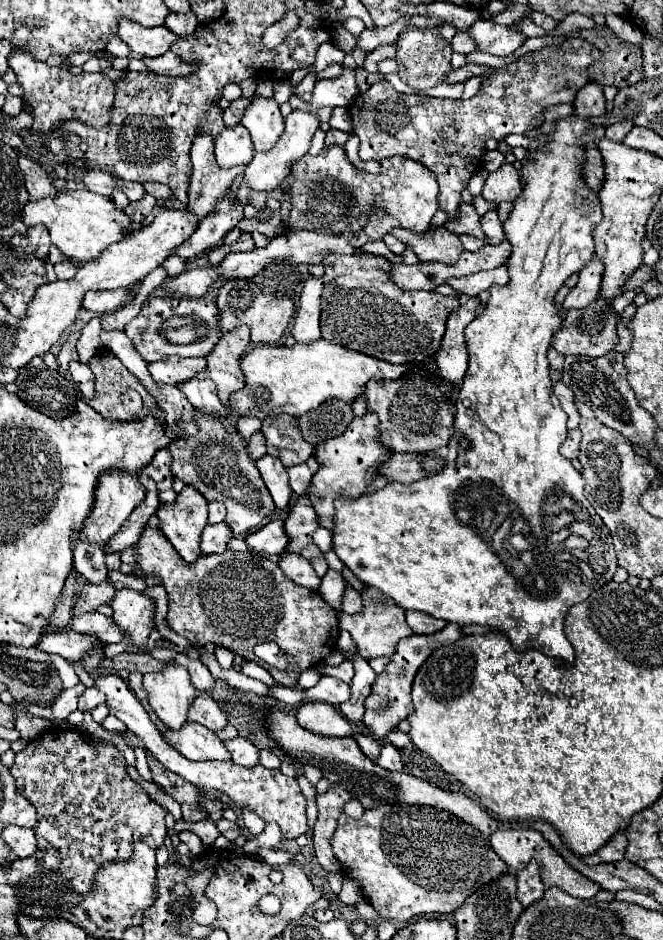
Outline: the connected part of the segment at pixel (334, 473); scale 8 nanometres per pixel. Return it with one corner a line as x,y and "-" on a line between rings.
367,411
363,417
355,417
345,433
337,435
335,439
327,439
327,443
319,443
315,447
315,459
319,463
319,471
311,479
309,499
319,515
319,525
333,529
333,501
337,499
339,491
345,491
351,499
361,497
369,483
375,479
375,467
385,463
391,457
391,451
379,443
379,417
375,411

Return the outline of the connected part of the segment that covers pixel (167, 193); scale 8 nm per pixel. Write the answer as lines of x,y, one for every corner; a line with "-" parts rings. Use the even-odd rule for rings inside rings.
145,183
143,187
155,199
171,199
171,189
167,185
163,185
163,183

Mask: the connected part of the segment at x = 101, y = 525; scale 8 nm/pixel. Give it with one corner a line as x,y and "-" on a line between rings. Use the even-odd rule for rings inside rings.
107,471
107,475
103,473
99,477
97,491
95,491
95,505
93,505
93,511
87,519
83,533
81,533
83,543
91,543
91,545
97,545
101,549
107,547
107,539
111,539
119,531
123,521
133,513
133,509
139,503
143,503
145,489
135,477
137,475
131,475
131,473
125,473
125,471

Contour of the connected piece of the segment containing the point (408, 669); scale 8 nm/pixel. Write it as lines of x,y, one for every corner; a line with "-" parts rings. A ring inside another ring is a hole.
447,623
443,631
435,633
435,635
409,635
405,639
399,641
397,651
391,657
391,663
385,667
385,675
377,675
375,683
373,683
373,691
365,701
365,717
363,723
375,733
377,739
385,739
387,731
395,729
397,723
401,719
405,719
411,711
415,711
413,701
411,701
411,683
413,677
417,673
417,669
423,665
423,661
437,649
443,645
451,645
457,639
463,637
463,627
457,623

